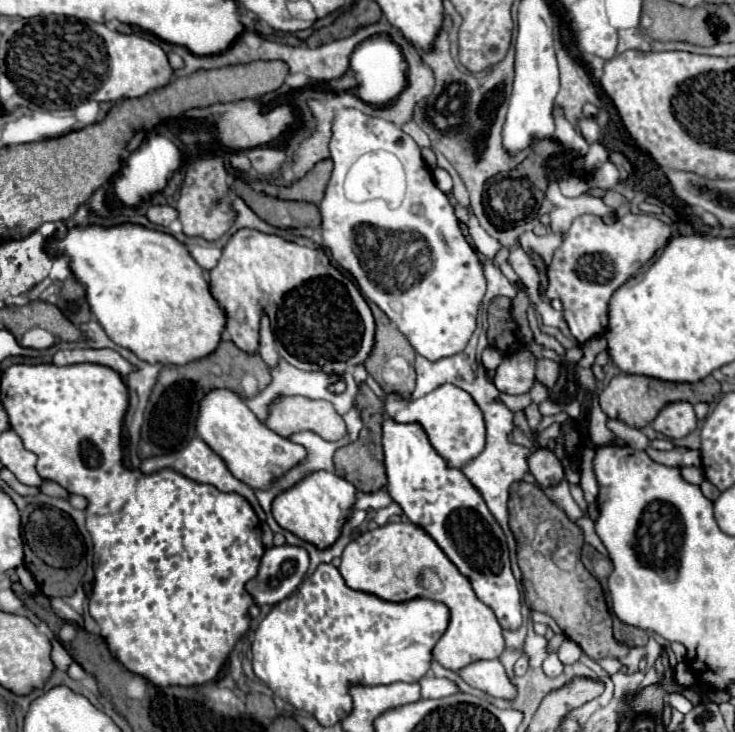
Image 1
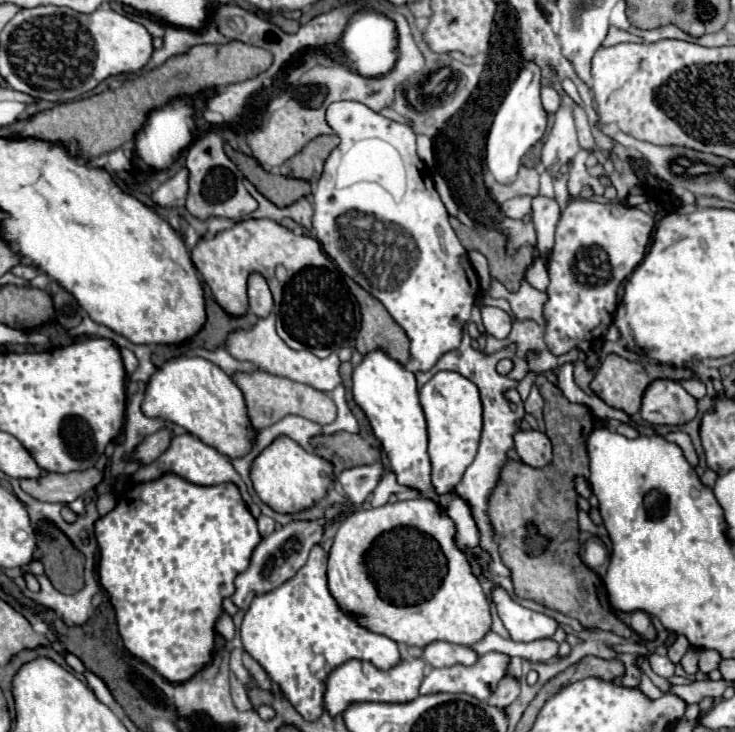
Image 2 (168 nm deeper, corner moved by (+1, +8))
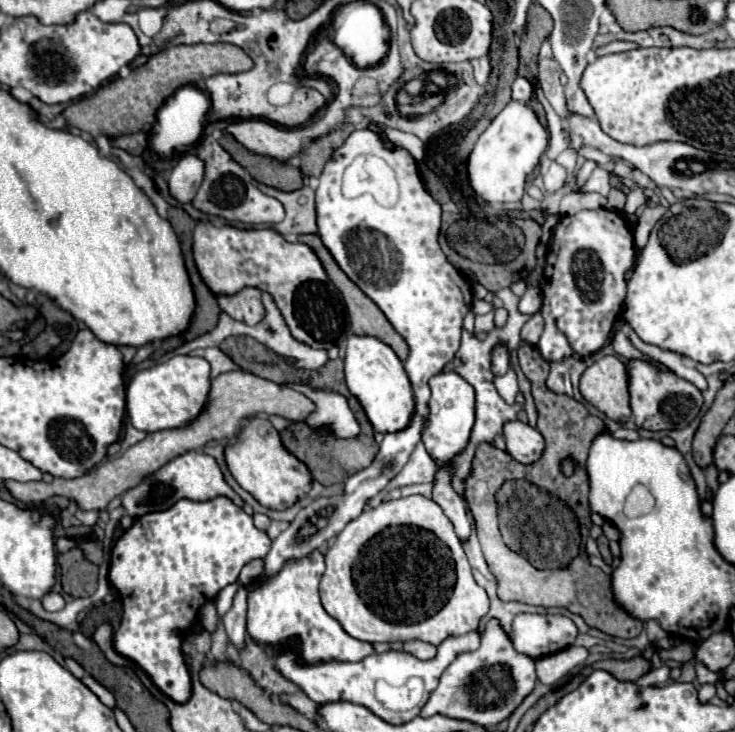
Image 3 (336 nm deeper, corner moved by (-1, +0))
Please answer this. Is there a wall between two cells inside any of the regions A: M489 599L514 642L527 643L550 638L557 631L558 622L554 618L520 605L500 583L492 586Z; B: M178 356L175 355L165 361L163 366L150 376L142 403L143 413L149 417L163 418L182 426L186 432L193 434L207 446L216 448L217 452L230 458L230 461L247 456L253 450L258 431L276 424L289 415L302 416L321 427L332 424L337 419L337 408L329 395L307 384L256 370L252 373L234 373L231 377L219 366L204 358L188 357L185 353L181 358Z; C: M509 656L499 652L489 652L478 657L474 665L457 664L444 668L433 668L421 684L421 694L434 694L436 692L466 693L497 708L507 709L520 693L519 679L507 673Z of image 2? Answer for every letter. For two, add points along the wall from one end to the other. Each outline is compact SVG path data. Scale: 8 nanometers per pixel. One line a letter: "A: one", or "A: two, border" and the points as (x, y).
A: one
B: two, border (232, 376), (232, 380), (240, 389), (241, 395), (244, 398), (249, 423), (258, 430)
C: two, border (506, 673), (502, 676), (486, 701)

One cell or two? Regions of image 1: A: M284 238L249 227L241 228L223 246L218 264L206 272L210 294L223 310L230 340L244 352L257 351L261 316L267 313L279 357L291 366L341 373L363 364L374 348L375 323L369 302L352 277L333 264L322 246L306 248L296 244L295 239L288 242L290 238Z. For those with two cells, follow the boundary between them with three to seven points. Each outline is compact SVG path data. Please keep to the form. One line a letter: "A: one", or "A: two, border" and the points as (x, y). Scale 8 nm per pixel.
A: one

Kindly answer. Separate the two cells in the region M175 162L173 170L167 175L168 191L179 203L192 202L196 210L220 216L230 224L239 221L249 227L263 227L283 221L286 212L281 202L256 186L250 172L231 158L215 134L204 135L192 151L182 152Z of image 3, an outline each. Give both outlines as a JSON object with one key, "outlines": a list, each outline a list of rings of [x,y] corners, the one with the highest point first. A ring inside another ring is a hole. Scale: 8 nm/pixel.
{"outlines":[[[[215,134],[204,135],[194,145],[192,151],[204,162],[204,180],[192,201],[196,210],[210,216],[220,216],[230,224],[239,221],[246,223],[249,227],[271,226],[283,221],[286,212],[281,202],[264,194],[256,186],[256,180],[250,172],[231,158],[231,155],[222,148],[222,144],[219,144]]],[[[193,151],[182,152],[167,175],[168,191],[179,203],[191,203],[204,180],[204,162]]]]}

